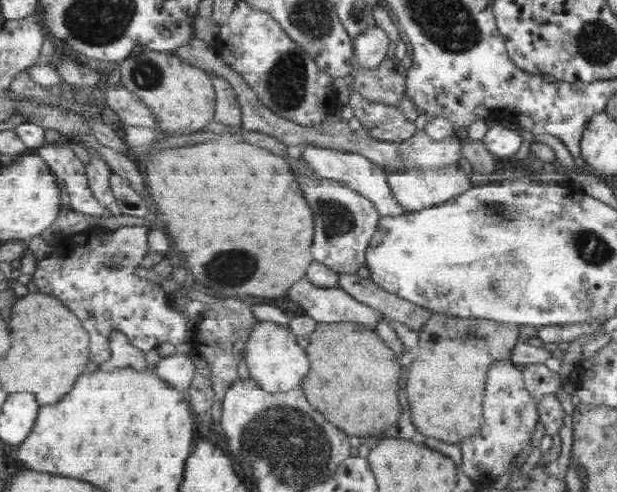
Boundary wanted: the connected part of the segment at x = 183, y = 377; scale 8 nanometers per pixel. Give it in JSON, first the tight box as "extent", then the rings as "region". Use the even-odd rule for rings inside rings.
{"extent":[156,353,197,393],"region":[[[190,353],[163,356],[156,364],[156,373],[169,384],[186,393],[196,372],[197,357]]]}

